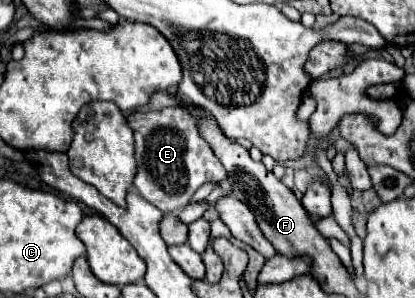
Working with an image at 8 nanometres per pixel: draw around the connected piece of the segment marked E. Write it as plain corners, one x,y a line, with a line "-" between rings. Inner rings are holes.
168,106
150,112
132,112
128,124
134,132
134,156
138,172
134,176
134,188
150,204
166,212
176,212
190,204
194,192
204,182
222,182
226,172
212,148
200,138
196,120
178,106

